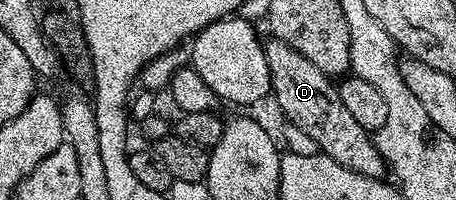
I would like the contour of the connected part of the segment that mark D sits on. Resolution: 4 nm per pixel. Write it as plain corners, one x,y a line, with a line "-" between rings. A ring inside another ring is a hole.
271,37
269,41
265,43
265,49
271,68
272,95
279,101
287,123
291,127
294,125
308,141
315,142
318,145
315,147
332,160
336,160
336,164
344,164
344,168
369,178
385,179
388,167
376,148
371,131
360,128
360,124
356,124
356,120
348,113
348,108
344,108
344,104
340,104
338,87
332,84
331,75
320,72
320,68
316,68
316,64
312,64
312,60
300,56
300,52
296,52
296,48
284,44
279,38

